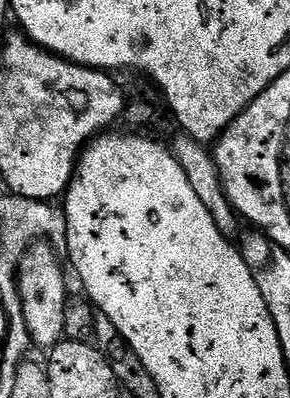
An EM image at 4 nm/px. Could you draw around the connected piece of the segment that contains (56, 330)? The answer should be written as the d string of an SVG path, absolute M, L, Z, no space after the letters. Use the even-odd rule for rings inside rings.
M47 242L32 243L19 260L17 272L20 304L23 307L25 326L28 328L30 343L36 348L50 350L64 339L65 306L68 294L65 288L64 261L60 253ZM59 258L61 261L59 261Z

